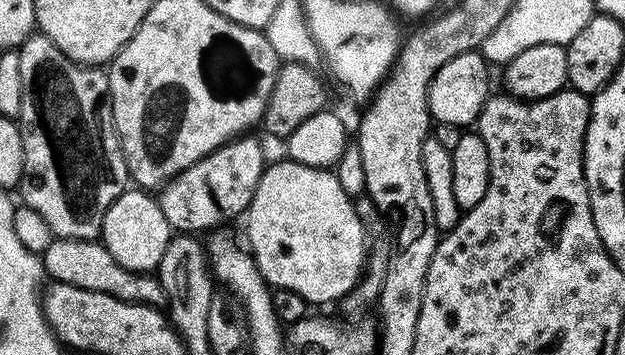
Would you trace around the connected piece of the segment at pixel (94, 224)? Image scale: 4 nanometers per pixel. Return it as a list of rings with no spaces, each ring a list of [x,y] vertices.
[[[43,35],[29,37],[18,52],[22,63],[22,111],[18,124],[26,151],[26,167],[18,186],[19,200],[34,207],[50,223],[50,231],[56,237],[95,241],[100,237],[102,219],[110,203],[130,185],[120,133],[112,118],[107,72],[95,65],[80,65],[70,60]]]

